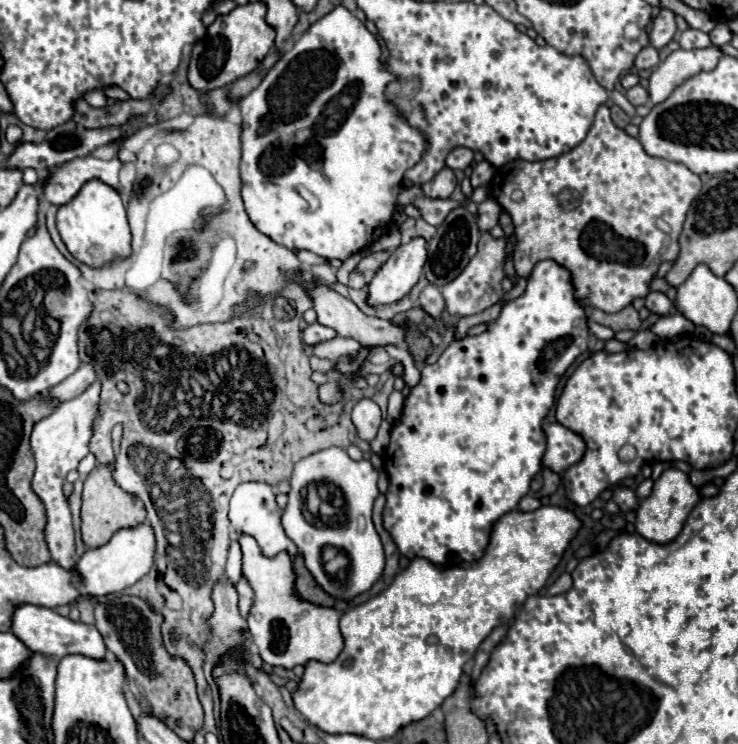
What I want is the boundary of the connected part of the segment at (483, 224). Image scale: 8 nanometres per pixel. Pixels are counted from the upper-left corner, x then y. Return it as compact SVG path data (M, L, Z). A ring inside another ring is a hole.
M488 197L486 201L482 201L478 205L478 227L480 227L480 231L490 231L498 223L500 211L502 211L502 207L498 205L498 201L494 197Z

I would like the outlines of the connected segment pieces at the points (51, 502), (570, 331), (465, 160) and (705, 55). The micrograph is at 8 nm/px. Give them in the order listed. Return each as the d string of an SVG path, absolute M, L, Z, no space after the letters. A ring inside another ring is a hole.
M92 383L82 395L70 399L68 403L60 403L52 415L40 419L30 433L30 449L36 461L36 471L32 477L32 491L38 495L46 509L46 543L52 553L52 559L62 565L62 567L74 567L76 557L74 557L74 531L72 531L72 515L64 497L64 477L68 471L76 469L80 459L88 455L88 439L92 435L92 423L98 415L96 405L98 405L98 393L100 385Z
M540 261L536 263L530 279L528 279L528 287L526 293L510 303L506 303L502 307L502 313L496 321L488 323L488 329L482 335L476 337L464 337L462 341L452 341L446 351L438 357L438 361L434 365L426 365L422 369L422 379L416 387L412 387L410 395L404 399L404 407L402 407L402 415L400 419L394 423L392 431L390 431L390 443L388 449L382 455L382 469L388 473L390 479L390 487L386 493L386 505L384 505L384 529L390 533L392 541L396 543L398 551L408 557L422 557L428 559L434 565L454 565L454 563L462 563L462 561L478 561L490 541L492 535L492 527L494 523L508 511L514 511L518 507L518 501L530 491L530 481L532 477L542 469L542 455L546 451L546 443L544 443L544 433L542 433L542 419L546 417L546 413L550 411L552 403L554 403L554 391L556 385L560 381L560 377L564 375L564 371L574 363L574 359L584 353L588 349L588 341L590 341L590 333L586 327L586 313L584 309L574 301L574 291L572 291L572 283L570 283L570 275L564 267L560 267L556 261Z
M456 147L446 157L446 165L450 169L466 169L472 163L472 157L474 157L474 153L468 147Z
M706 47L706 49L678 49L668 55L666 61L662 61L650 75L648 95L652 105L660 105L666 101L676 87L680 87L686 79L694 77L700 71L712 71L720 59L718 47Z

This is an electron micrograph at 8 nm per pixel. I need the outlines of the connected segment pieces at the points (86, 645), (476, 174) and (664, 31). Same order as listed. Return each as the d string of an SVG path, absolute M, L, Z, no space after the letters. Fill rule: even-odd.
M20 605L12 617L12 631L30 651L40 653L50 659L62 659L66 655L84 655L96 661L106 659L106 645L96 625L74 623L68 617L62 617L56 611L46 609L46 607Z
M480 161L480 163L474 167L472 175L470 175L470 183L472 183L472 187L476 189L476 187L480 187L480 185L490 183L492 177L494 177L494 167L492 167L488 161Z
M662 9L658 17L652 23L652 33L650 33L650 43L656 49L662 49L666 43L672 41L676 35L676 17L670 9Z

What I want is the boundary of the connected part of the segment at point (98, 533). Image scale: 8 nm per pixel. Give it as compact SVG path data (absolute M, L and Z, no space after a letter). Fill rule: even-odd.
M96 467L84 481L80 519L82 519L84 545L88 549L96 549L96 547L106 545L116 531L138 527L146 519L146 511L140 499L132 499L132 495L124 495L124 491L120 491L120 487L112 483L112 475L108 467Z

